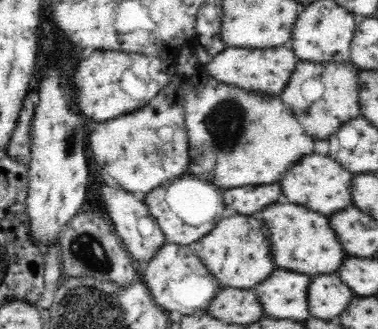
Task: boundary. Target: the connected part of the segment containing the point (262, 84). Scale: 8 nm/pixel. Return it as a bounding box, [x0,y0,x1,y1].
[205,45,297,93]

